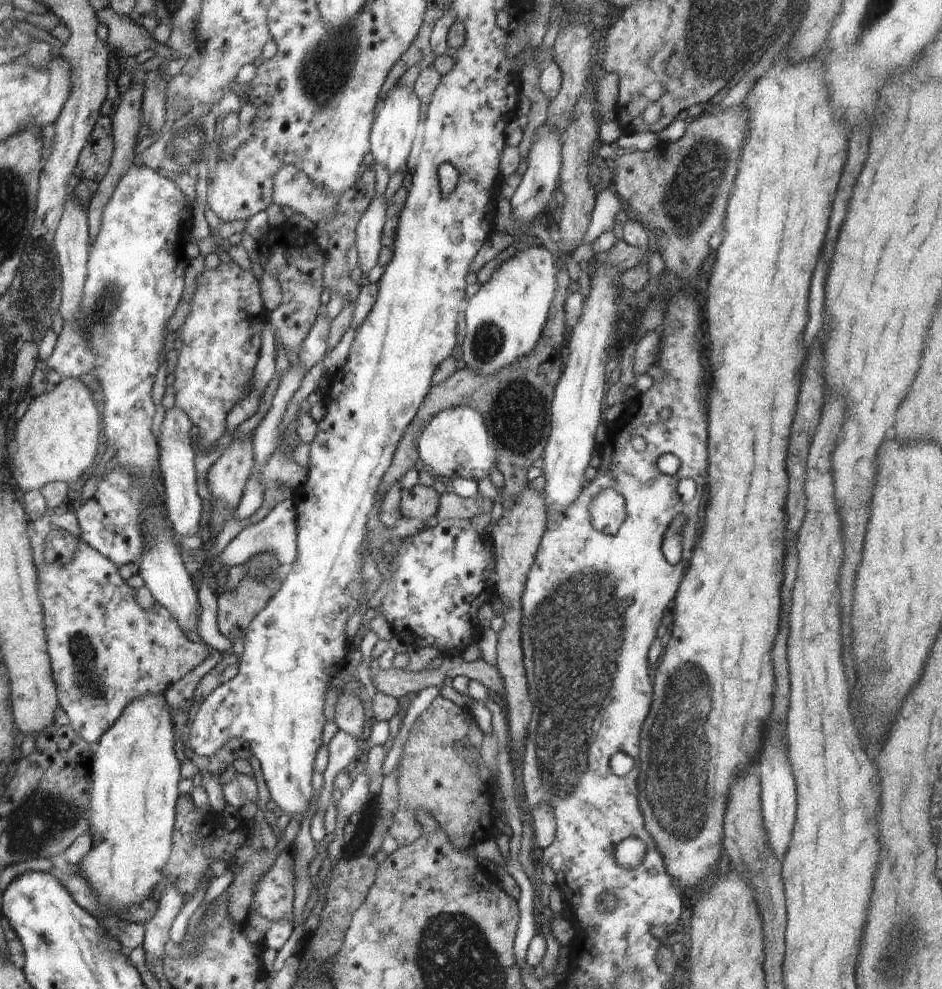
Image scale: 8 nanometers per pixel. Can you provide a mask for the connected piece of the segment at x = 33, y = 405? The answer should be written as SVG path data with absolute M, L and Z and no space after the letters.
M70 377L60 381L55 388L50 387L47 393L37 397L30 396L25 405L27 410L17 422L15 430L17 450L10 458L13 486L27 493L33 490L40 491L42 487L56 481L69 483L78 480L86 472L86 468L92 466L100 444L100 412L86 385L78 378Z

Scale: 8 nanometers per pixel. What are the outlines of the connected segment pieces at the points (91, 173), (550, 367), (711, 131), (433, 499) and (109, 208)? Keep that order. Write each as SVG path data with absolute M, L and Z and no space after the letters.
M101 114L90 133L90 138L81 150L73 172L74 178L99 183L108 174L109 167L112 166L115 150L112 115Z
M568 250L554 252L559 266L558 274L556 274L556 290L550 305L548 320L534 350L516 362L508 364L494 375L482 378L474 370L466 367L458 369L443 382L431 386L422 406L418 408L414 420L408 424L408 428L400 439L390 468L382 476L376 500L382 500L380 494L388 492L395 482L400 481L406 472L414 468L414 464L419 458L418 439L424 432L427 423L443 409L457 406L472 406L482 414L482 418L485 420L486 432L498 452L494 466L504 476L505 486L502 490L504 511L510 510L518 502L518 498L524 494L524 490L529 484L528 469L540 462L548 436L550 436L552 418L550 402L553 401L554 389L558 379L562 376L566 362L568 333L564 320L564 302L570 294L568 292L570 276L562 253L567 253Z
M744 103L735 108L722 110L712 116L701 116L688 120L686 132L676 142L661 143L648 151L628 152L622 156L611 156L611 164L615 173L612 188L624 204L640 214L646 226L652 230L658 240L658 252L664 259L666 269L672 274L681 276L688 282L686 288L696 288L702 264L711 253L708 240L718 232L726 218L726 202L730 198L730 188L734 186L738 170L738 156L750 125L744 116Z
M417 484L410 490L401 490L400 512L404 518L416 518L426 522L438 512L440 495L433 487Z
M133 163L130 168L120 176L120 180L118 180L118 184L116 184L112 196L110 196L108 202L106 202L104 206L98 236L96 236L94 242L91 242L89 248L87 276L84 281L82 300L78 306L80 323L77 327L80 329L77 331L86 339L86 344L88 344L90 352L94 354L94 366L91 367L88 374L92 374L98 379L105 395L105 408L102 416L105 416L106 445L110 445L114 448L115 456L118 458L120 467L129 468L134 476L137 476L140 480L144 480L144 482L152 482L152 476L154 476L156 468L159 468L159 446L156 438L152 436L152 420L154 420L154 415L156 414L156 408L154 402L152 402L152 384L154 384L158 367L161 365L160 354L164 352L163 345L166 322L168 322L168 319L174 314L176 305L182 299L182 292L184 291L184 272L186 272L190 259L186 255L184 247L192 239L190 226L192 226L192 212L187 198L180 188L169 178L160 176L158 171L146 167L145 165L139 166Z

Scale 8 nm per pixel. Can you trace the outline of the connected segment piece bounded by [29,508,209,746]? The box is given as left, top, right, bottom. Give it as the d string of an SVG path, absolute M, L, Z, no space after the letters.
M62 508L56 514L51 516L39 516L30 520L30 538L34 540L33 560L38 560L37 572L42 572L42 604L46 604L46 630L50 632L50 656L54 656L54 676L58 676L58 696L61 698L62 710L66 712L70 719L70 725L74 730L89 741L91 746L95 746L101 740L101 736L117 722L120 714L124 712L124 708L128 707L134 700L138 700L144 694L155 694L156 696L165 696L166 690L172 684L175 684L201 664L209 656L208 646L201 642L192 642L188 640L178 622L167 609L161 604L154 604L150 609L143 609L138 600L134 602L134 590L128 588L128 584L124 582L124 577L118 574L118 568L114 566L113 561L109 557L102 556L101 552L92 548L86 541L79 538L80 527L77 516Z

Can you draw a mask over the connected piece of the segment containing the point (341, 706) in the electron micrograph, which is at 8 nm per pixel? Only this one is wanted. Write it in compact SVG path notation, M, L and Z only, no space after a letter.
M341 693L335 706L333 721L342 732L348 732L357 739L366 735L366 720L364 713L367 710L358 696L352 693Z

